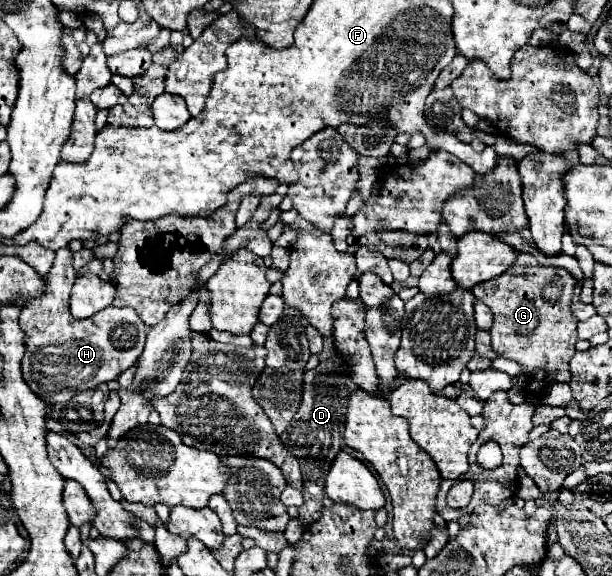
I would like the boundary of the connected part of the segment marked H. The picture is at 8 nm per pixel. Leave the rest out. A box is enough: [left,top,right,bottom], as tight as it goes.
[19,247,147,403]

